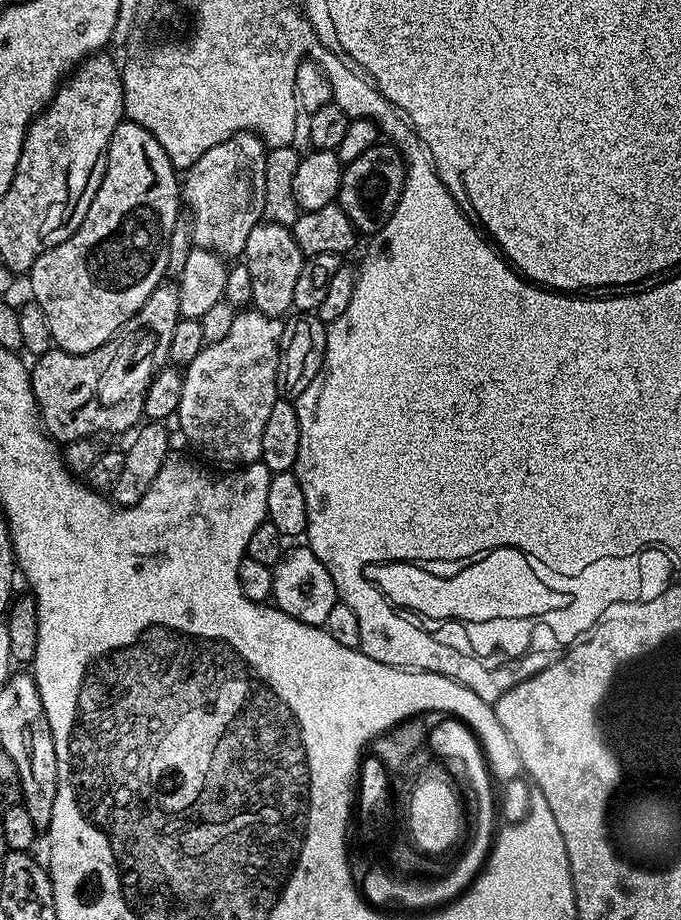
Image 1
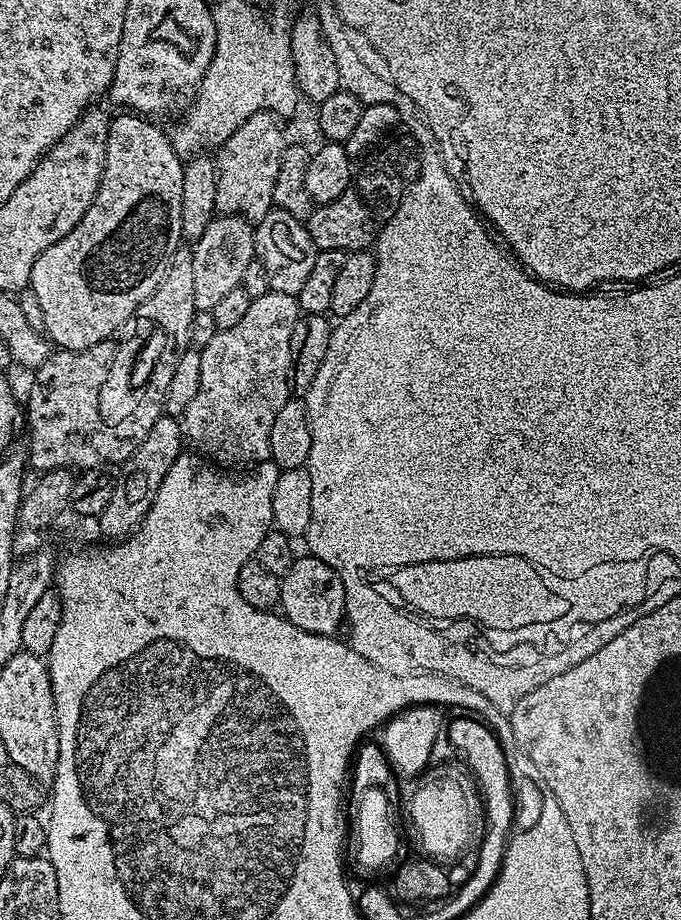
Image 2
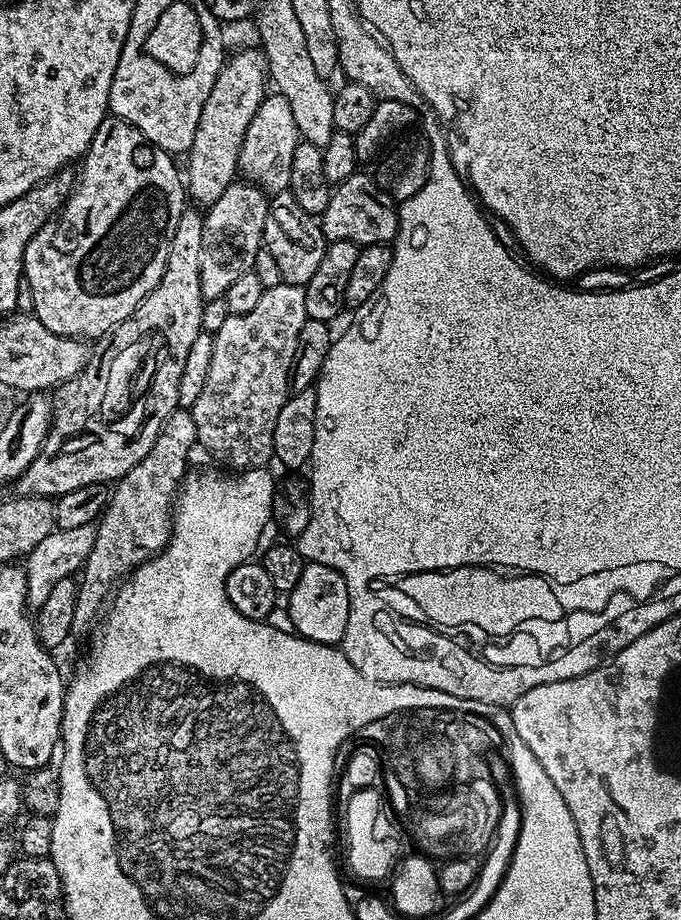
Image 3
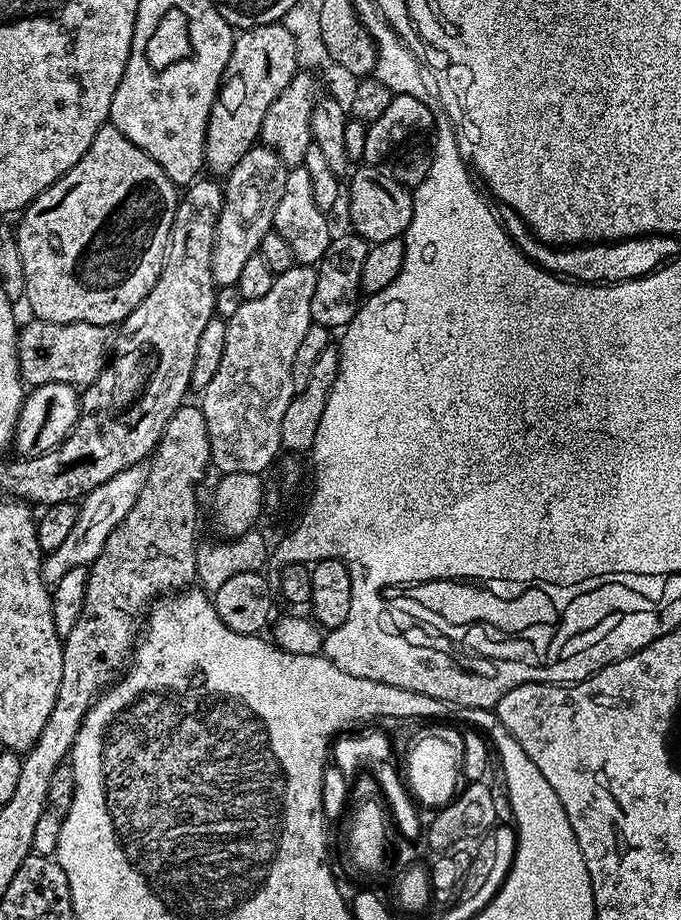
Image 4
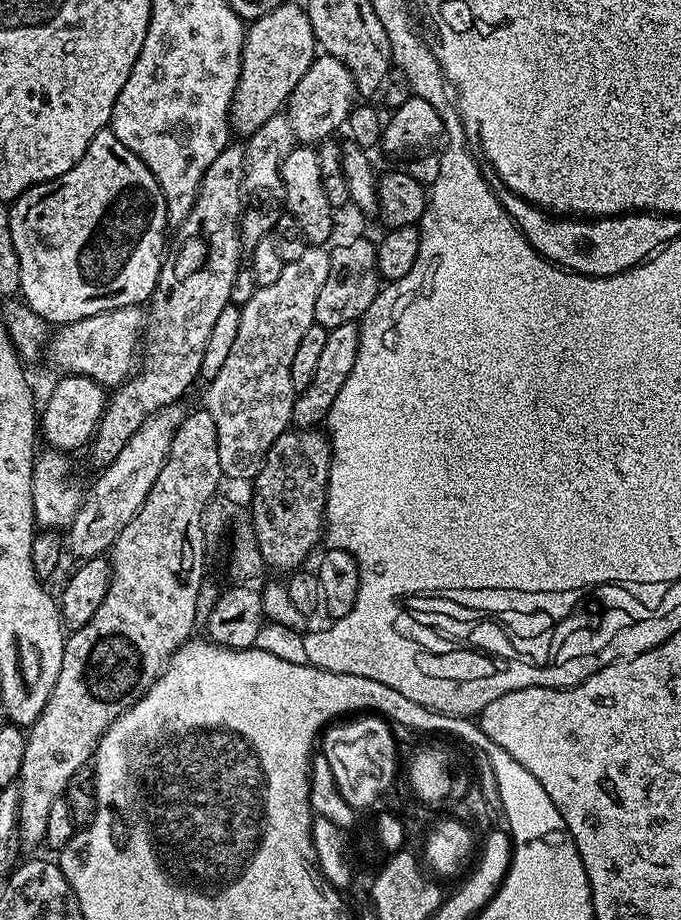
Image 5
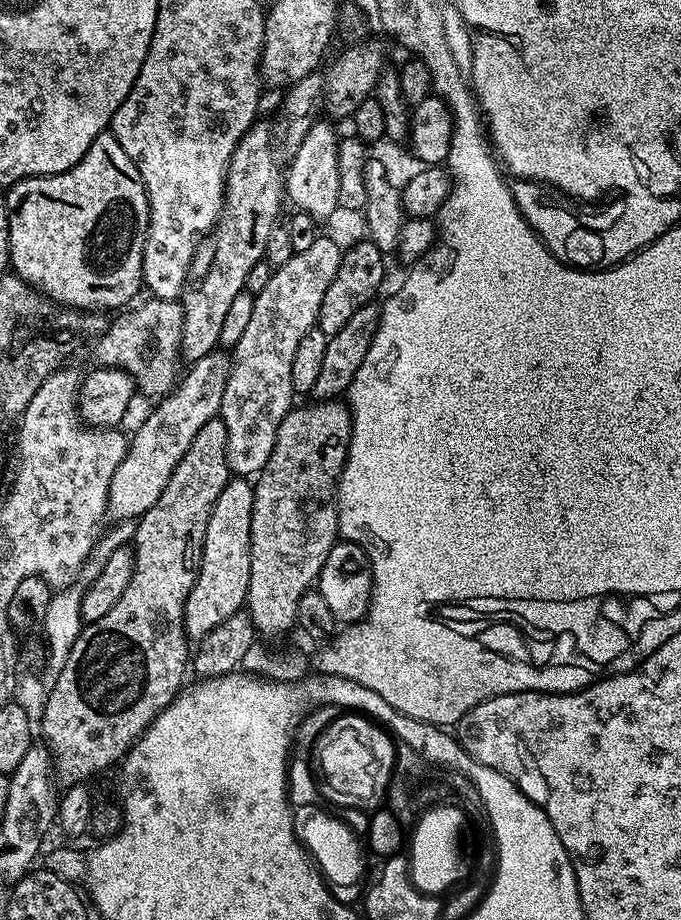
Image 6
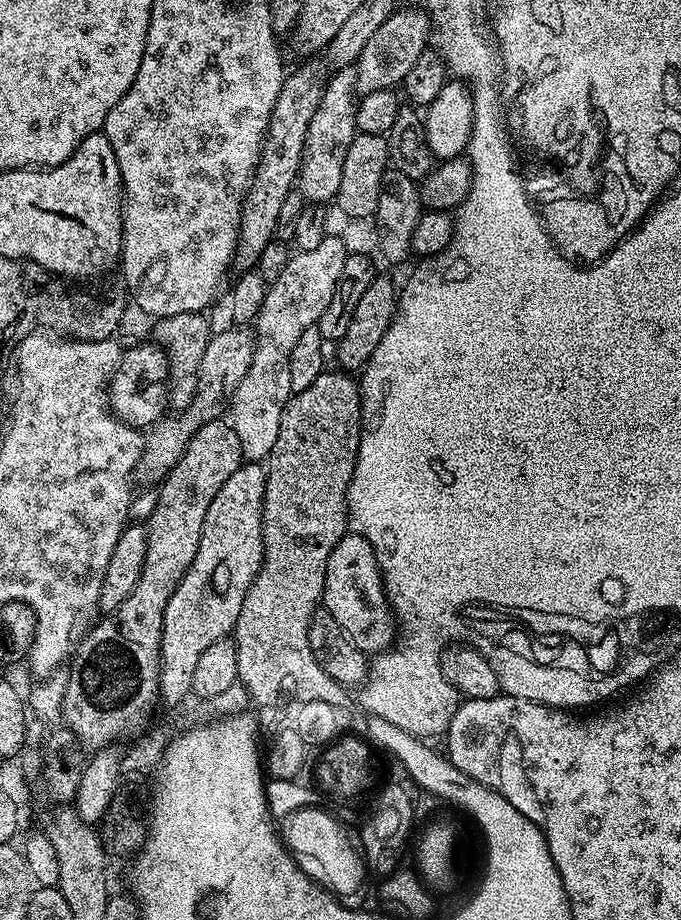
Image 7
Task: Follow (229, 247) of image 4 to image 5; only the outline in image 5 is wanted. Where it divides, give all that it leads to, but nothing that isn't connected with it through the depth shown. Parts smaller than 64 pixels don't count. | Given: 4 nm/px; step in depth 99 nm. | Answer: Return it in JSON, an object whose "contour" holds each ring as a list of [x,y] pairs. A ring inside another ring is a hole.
{"contour":[[[277,114],[266,118],[258,130],[247,137],[244,148],[244,178],[242,181],[242,196],[252,205],[245,207],[240,214],[240,242],[245,249],[251,250],[262,237],[269,235],[275,229],[278,218],[282,215],[284,204],[284,183],[280,167],[282,162],[297,147],[296,132],[287,115]]]}

